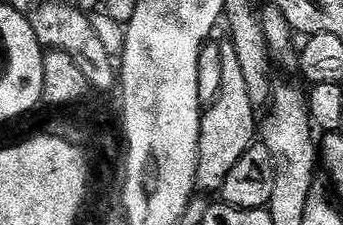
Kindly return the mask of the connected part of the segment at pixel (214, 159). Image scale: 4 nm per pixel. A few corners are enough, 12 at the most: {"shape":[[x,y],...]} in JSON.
{"shape":[[233,43],[220,44],[223,85],[204,108],[197,187],[220,192],[259,139]]}

